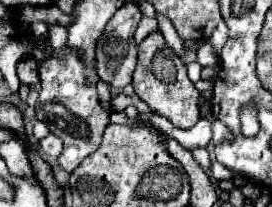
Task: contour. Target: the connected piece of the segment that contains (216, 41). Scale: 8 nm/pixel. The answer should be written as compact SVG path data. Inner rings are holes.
M220 22L220 24L218 24L218 30L216 30L216 32L212 32L212 36L210 36L210 44L214 46L216 54L222 50L224 40L228 40L228 28L226 28L226 24L224 24L224 22Z

